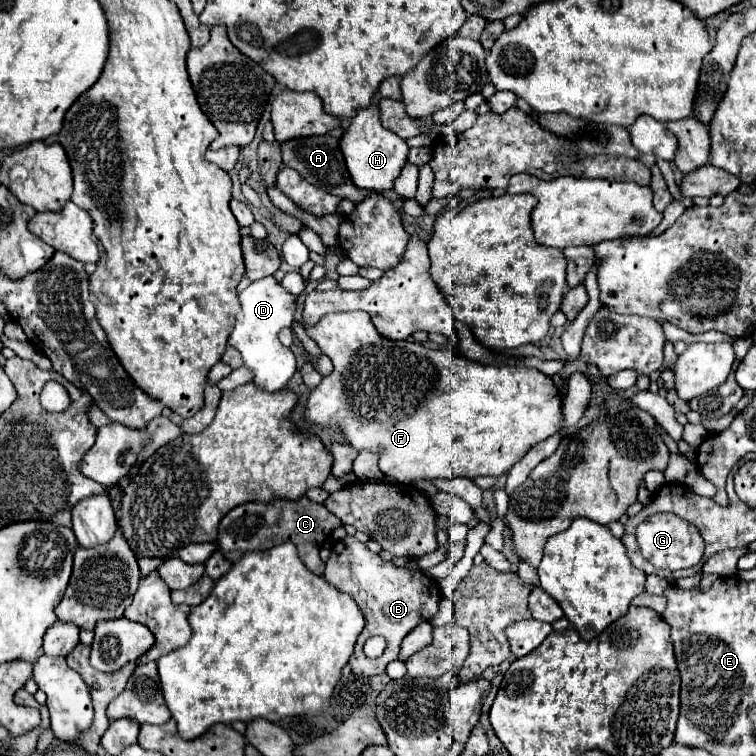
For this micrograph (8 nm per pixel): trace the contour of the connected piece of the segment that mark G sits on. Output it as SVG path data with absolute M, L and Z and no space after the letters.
M662 514L662 516L650 516L648 522L642 522L636 530L640 550L644 558L654 566L654 568L668 568L668 570L680 570L680 568L690 568L700 562L704 554L704 541L698 529L680 520L678 516L672 514Z

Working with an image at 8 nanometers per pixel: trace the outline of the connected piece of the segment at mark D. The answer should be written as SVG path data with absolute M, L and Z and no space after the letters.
M268 276L268 278L256 280L248 288L244 288L238 294L238 300L240 300L242 312L234 324L232 334L248 334L248 342L240 340L240 342L232 342L232 346L240 350L244 366L254 374L252 382L258 388L262 388L264 392L278 392L288 384L288 380L296 372L296 358L294 358L292 350L282 346L278 340L278 332L284 326L292 326L292 322L294 322L296 298L290 292L286 292L274 280L274 276Z

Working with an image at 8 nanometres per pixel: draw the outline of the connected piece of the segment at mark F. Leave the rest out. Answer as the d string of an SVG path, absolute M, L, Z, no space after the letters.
M336 312L336 314L328 314L324 318L320 318L314 326L306 328L308 336L318 336L318 346L320 350L332 360L334 370L332 374L328 374L326 378L322 378L322 382L310 390L306 406L304 406L304 420L308 424L314 426L330 426L332 430L338 430L344 440L360 450L370 450L374 454L378 454L378 468L384 476L398 480L400 484L410 484L414 480L438 480L438 478L476 478L476 476L502 476L504 472L508 472L518 460L522 460L528 450L540 442L544 442L546 438L550 438L552 434L556 434L556 430L560 428L562 422L562 396L558 392L558 388L554 386L552 378L548 378L546 374L542 374L536 368L526 368L526 366L498 366L498 364L482 364L482 362L474 362L466 356L456 356L450 350L430 350L420 346L418 342L410 342L410 340L388 340L384 336L378 334L378 330L374 328L370 316L366 312Z

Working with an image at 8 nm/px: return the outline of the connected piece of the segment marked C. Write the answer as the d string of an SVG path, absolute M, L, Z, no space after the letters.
M306 496L290 502L290 500L276 500L270 504L248 502L230 510L218 524L218 550L224 552L224 558L232 564L238 562L246 552L270 550L278 544L292 542L298 550L298 558L304 562L308 570L316 576L324 574L324 562L320 560L319 552L324 542L332 532L342 525L342 522L329 512L324 504L310 502Z

